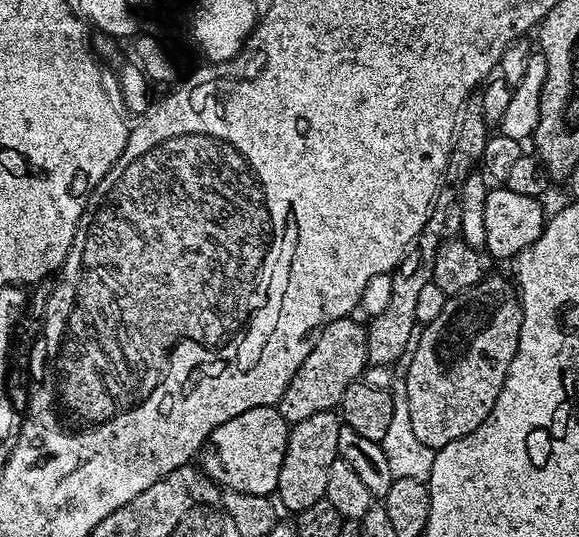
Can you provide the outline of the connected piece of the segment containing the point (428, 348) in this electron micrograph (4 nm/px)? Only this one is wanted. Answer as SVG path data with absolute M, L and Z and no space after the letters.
M485 276L474 287L453 293L445 300L438 319L423 326L407 358L408 374L404 377L403 396L410 411L410 427L414 427L414 435L421 443L438 450L446 443L454 443L454 439L462 439L462 435L470 435L470 431L474 431L474 427L478 427L482 419L490 415L498 399L498 391L502 391L506 371L510 371L510 363L518 351L521 331L520 298L515 284L509 278L507 281L504 277Z

